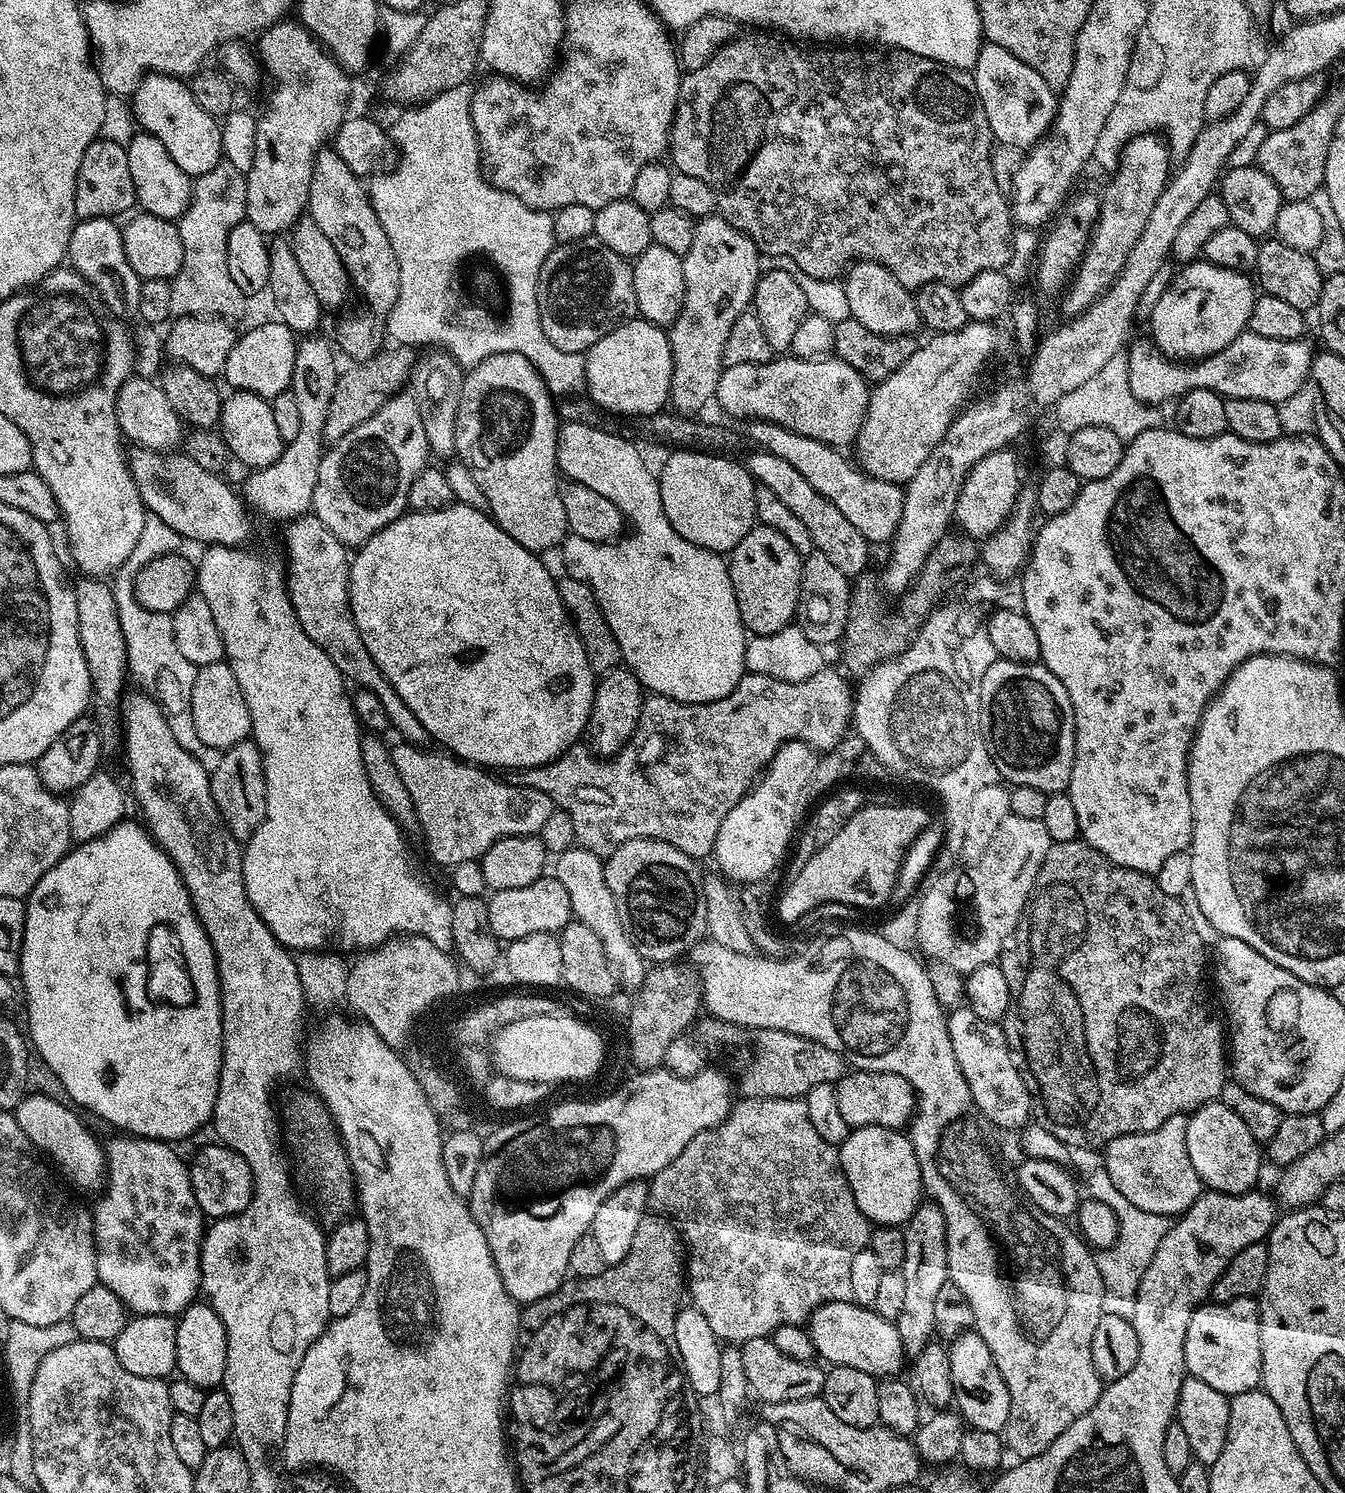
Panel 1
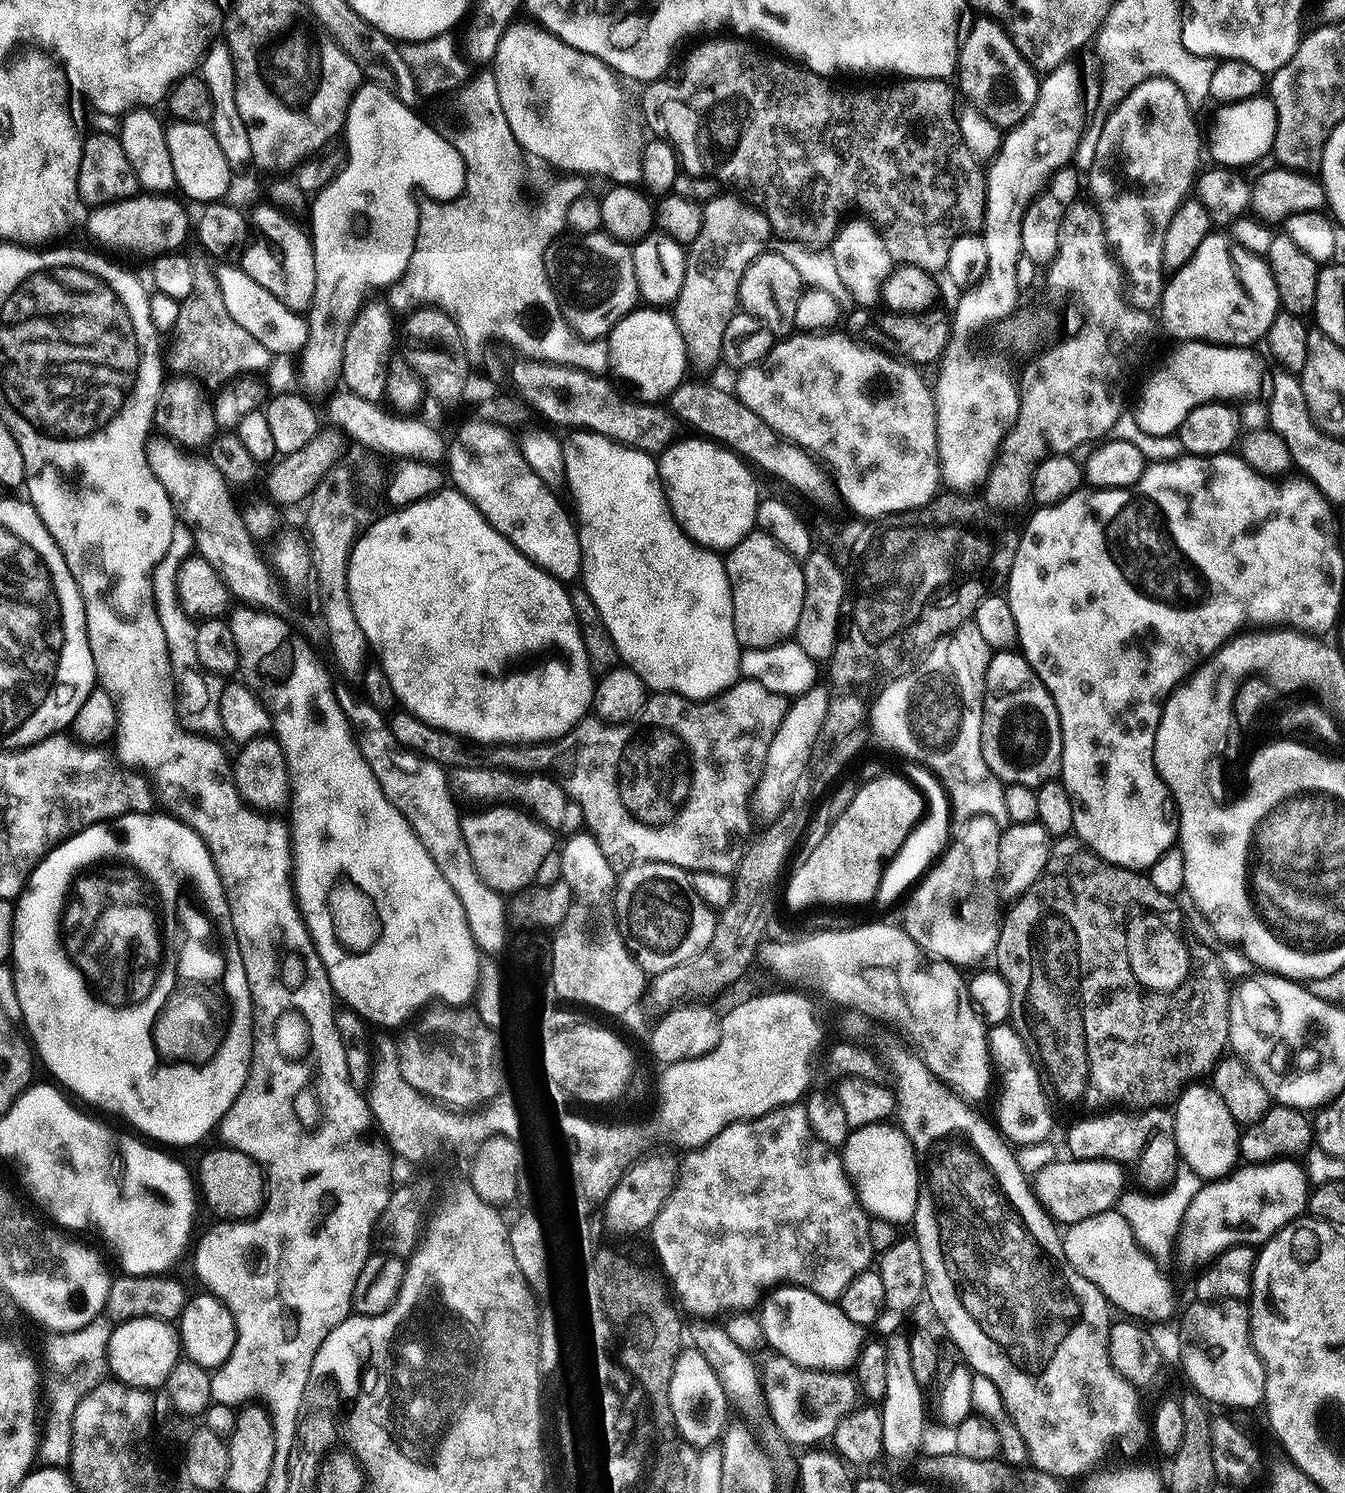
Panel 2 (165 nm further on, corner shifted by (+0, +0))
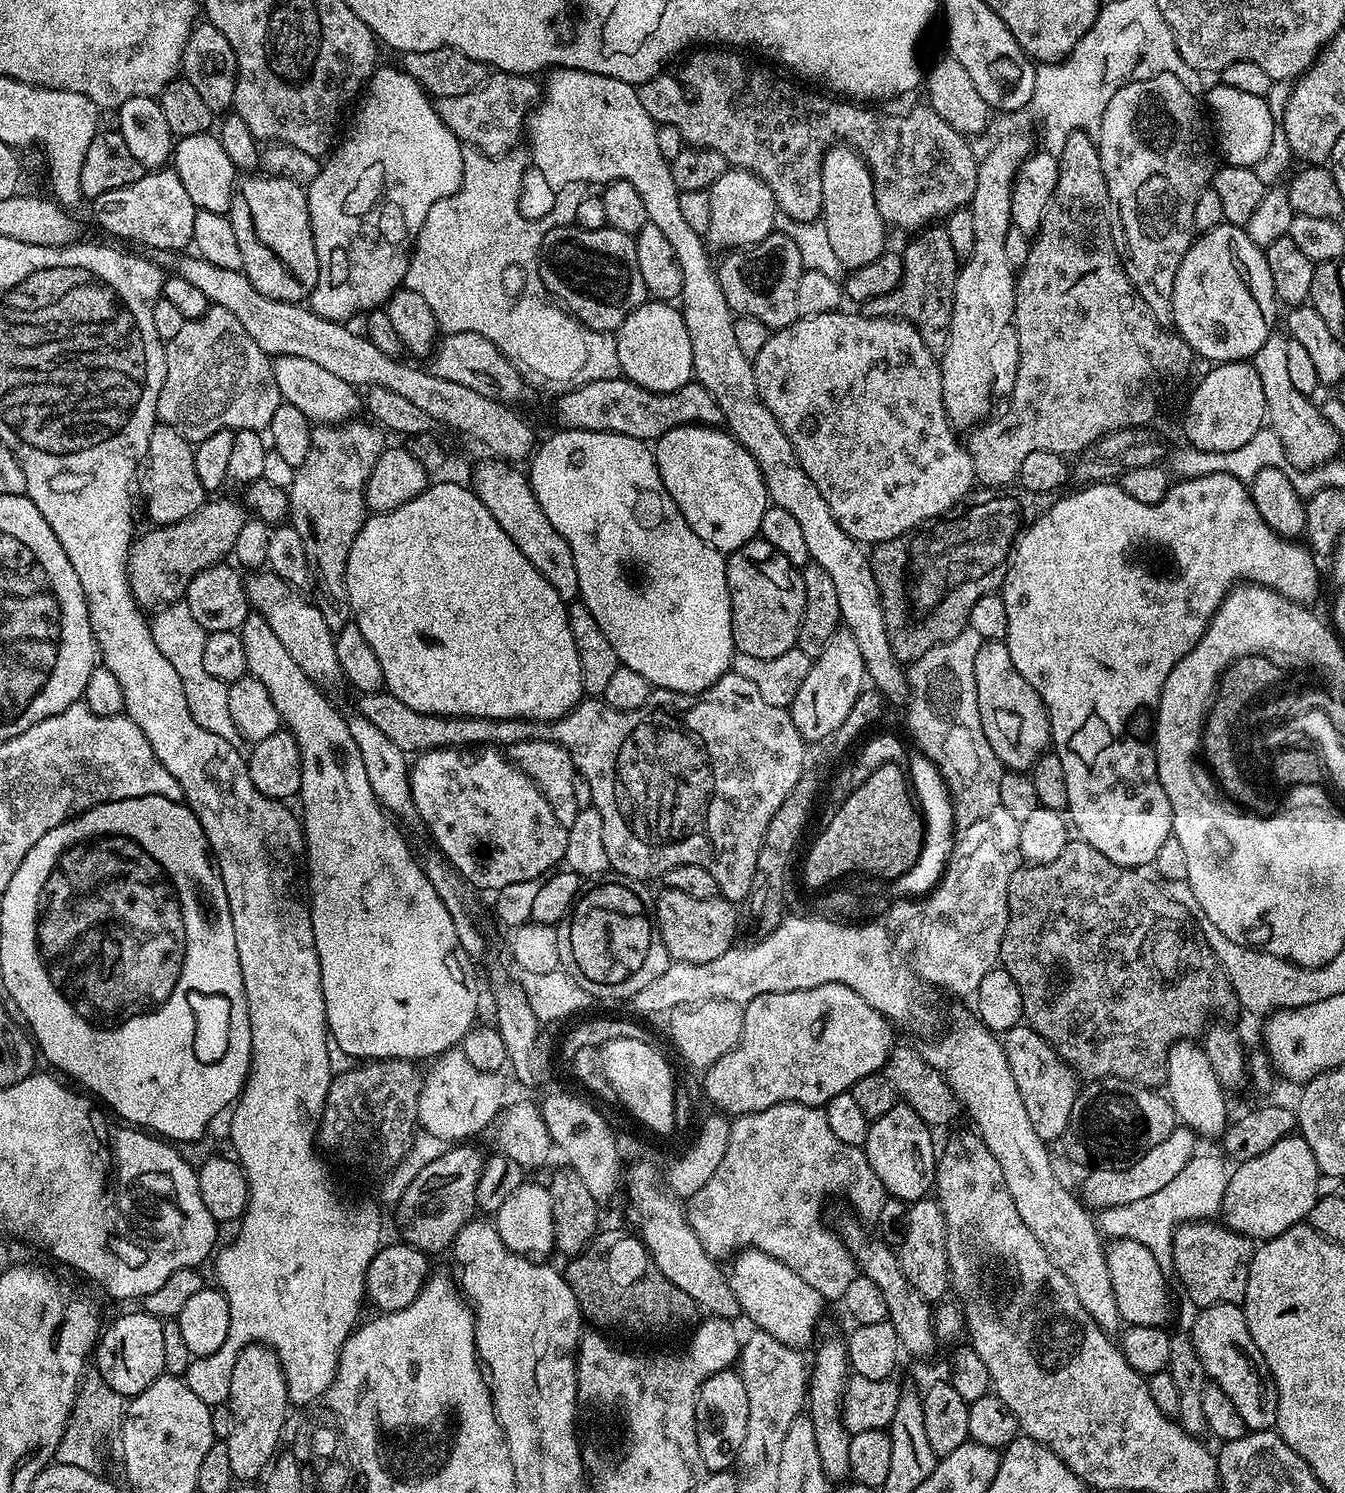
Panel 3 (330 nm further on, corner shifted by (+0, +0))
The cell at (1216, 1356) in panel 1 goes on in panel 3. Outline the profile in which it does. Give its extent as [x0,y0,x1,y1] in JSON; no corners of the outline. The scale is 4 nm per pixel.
[1190,1304,1276,1432]

